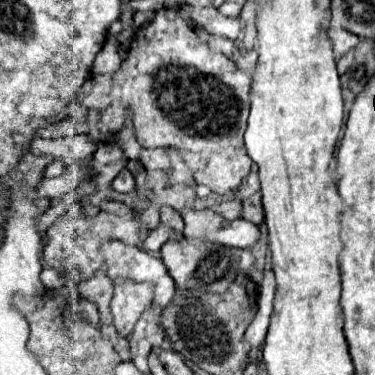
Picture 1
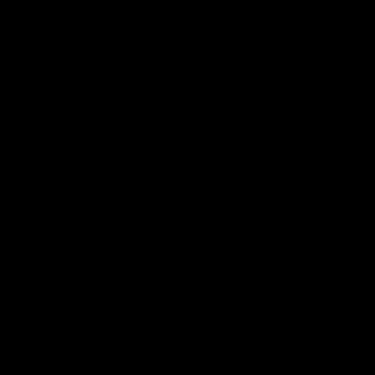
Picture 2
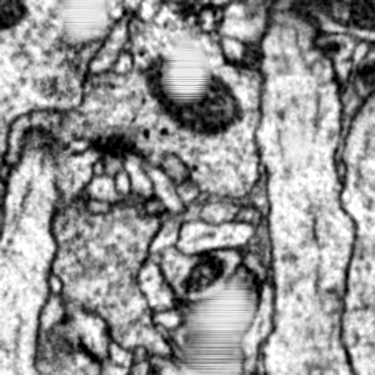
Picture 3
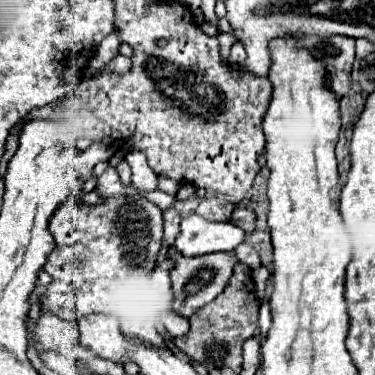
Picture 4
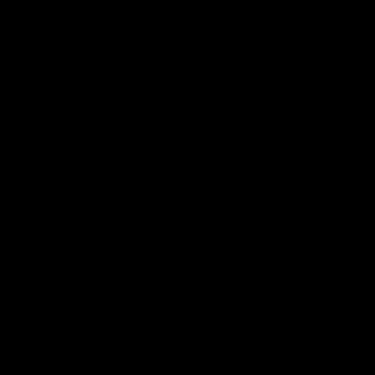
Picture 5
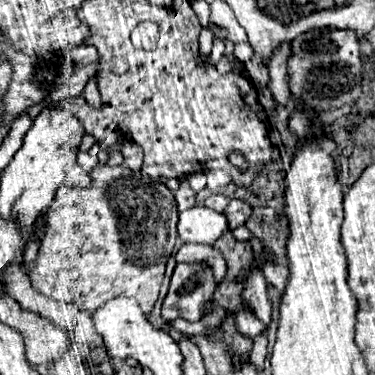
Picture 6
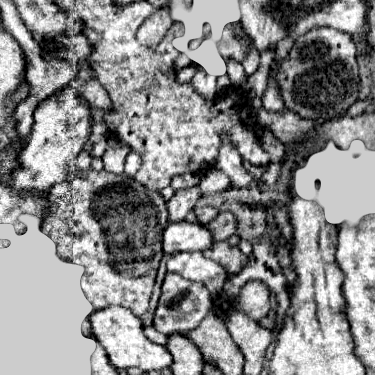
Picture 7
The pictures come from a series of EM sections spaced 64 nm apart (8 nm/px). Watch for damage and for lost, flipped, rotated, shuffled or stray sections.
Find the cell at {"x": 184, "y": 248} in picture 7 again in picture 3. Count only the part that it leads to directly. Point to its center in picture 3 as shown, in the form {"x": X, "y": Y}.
{"x": 198, "y": 238}

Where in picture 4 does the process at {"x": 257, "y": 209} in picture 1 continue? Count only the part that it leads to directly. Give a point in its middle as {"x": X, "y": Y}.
{"x": 245, "y": 218}

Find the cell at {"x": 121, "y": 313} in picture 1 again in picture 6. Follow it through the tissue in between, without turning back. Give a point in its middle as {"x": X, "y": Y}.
{"x": 106, "y": 241}

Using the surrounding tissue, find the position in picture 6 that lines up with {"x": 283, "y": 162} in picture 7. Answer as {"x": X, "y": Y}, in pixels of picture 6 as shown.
{"x": 291, "y": 157}

